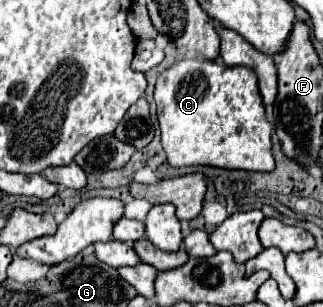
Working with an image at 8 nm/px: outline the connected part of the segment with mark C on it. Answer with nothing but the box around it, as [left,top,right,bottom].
[155,56,275,172]

